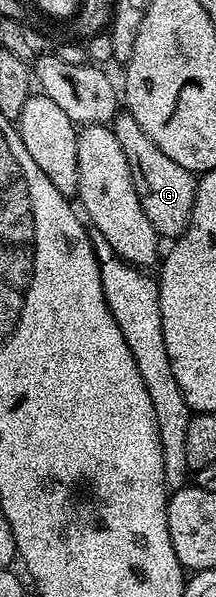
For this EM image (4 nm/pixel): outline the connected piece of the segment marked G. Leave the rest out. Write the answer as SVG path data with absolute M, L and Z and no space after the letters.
M128 113L113 116L111 126L115 137L119 137L119 145L123 145L123 153L127 153L127 165L131 169L131 181L135 185L135 193L139 197L139 205L143 205L143 213L147 213L147 221L156 229L158 236L172 241L182 235L189 226L189 218L193 212L193 202L197 192L197 179L194 172L183 169L155 141L143 133L139 121Z

